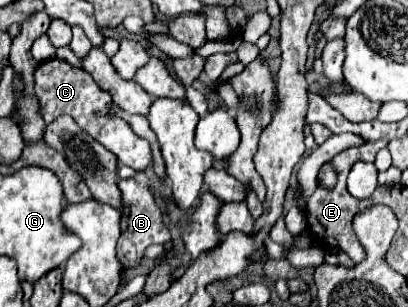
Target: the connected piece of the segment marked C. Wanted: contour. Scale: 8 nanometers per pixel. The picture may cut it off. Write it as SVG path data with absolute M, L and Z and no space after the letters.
M49 59L49 61L41 63L39 69L35 71L35 95L41 103L41 113L43 113L45 123L51 123L59 115L67 113L95 141L99 141L105 149L115 153L121 165L127 165L135 171L145 171L147 167L153 165L151 145L145 139L137 137L123 119L107 115L111 97L93 81L93 77L87 71L71 67L69 63L61 61L61 59Z

